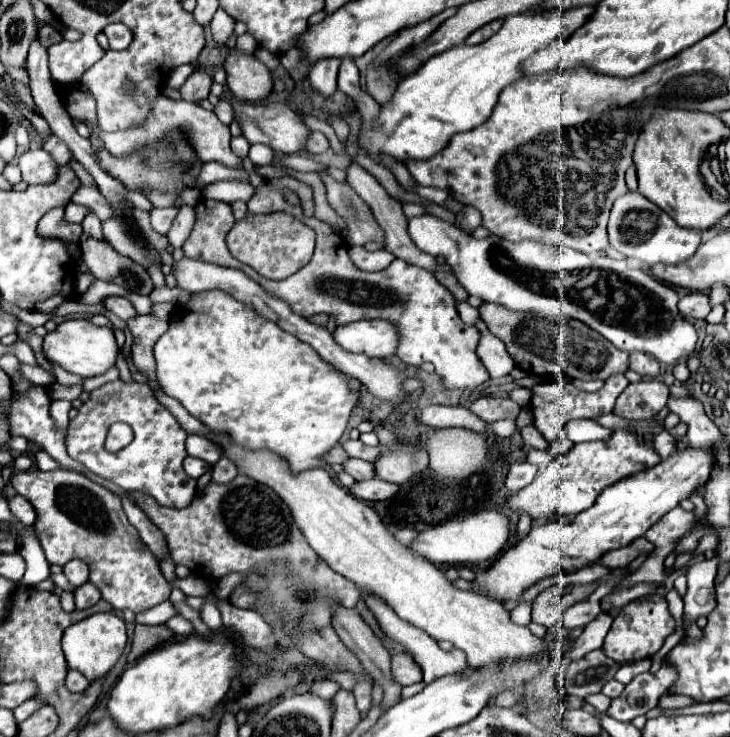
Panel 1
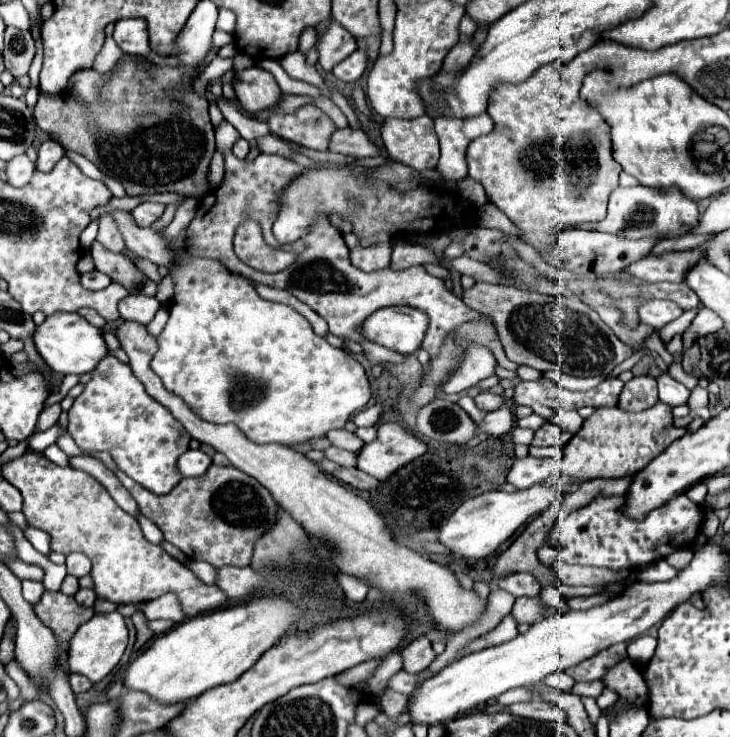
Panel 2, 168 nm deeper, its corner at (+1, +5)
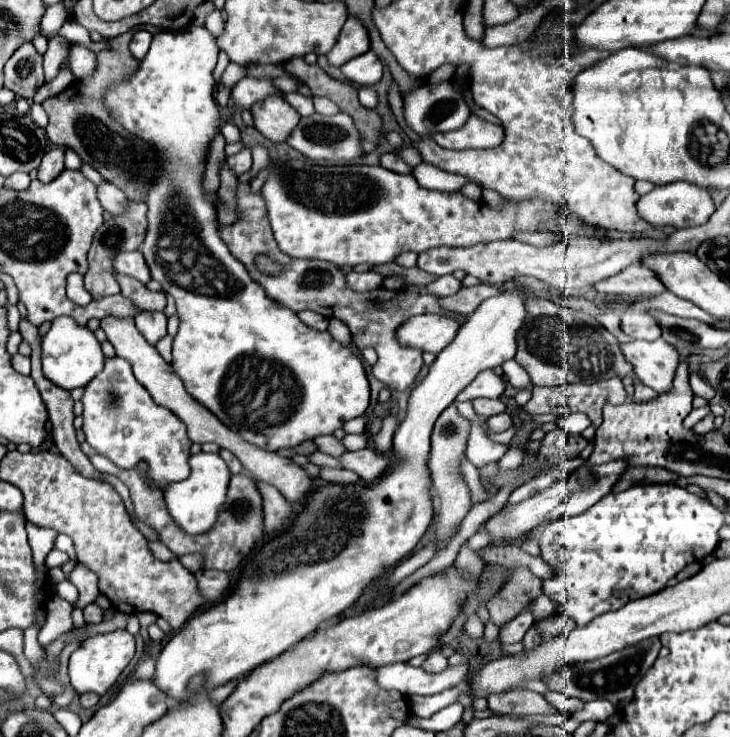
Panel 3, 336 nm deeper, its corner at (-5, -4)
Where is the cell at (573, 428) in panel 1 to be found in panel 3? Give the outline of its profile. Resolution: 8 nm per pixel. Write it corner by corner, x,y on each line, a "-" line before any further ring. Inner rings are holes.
571,413
561,419
561,429
571,435
581,435
589,425
591,425
591,421
585,413

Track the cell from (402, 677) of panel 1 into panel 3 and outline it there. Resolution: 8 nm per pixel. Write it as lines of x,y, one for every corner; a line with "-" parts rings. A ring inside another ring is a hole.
431,651
427,661
423,663
423,669
427,673
441,673
447,669
447,657
443,657
439,651

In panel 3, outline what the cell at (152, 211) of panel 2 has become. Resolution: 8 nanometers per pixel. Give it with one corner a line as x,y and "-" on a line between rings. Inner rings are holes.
129,201
127,209
117,215
107,219
93,237
91,249
89,249
89,271
85,273
85,289
93,295
93,299
101,299
107,295
117,295
119,293
119,283
115,279
115,269
113,269
113,255
121,251
135,251
145,239
147,231
147,205
145,203
135,203
-
115,249
115,251
113,251

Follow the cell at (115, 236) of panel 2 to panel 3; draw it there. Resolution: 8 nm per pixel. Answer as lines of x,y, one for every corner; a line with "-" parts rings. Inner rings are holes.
141,251
119,253
115,257
115,269
117,269
117,273
129,275
129,277
141,281
141,283
149,283
149,279
151,279
151,273
147,269
147,263
145,263

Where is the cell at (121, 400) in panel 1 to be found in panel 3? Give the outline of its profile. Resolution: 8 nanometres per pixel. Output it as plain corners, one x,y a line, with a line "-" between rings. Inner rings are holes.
107,357
101,373
83,389
83,433
87,443
123,469
133,469
139,461
149,465
147,477
165,489
173,481
189,477
189,447
185,425
167,409
157,405
147,389
135,381
131,365
121,357

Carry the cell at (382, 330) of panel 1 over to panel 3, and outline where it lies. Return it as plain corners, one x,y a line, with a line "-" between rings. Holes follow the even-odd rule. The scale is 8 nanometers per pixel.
417,315
399,327
397,339
407,347
439,353
455,339
459,327
461,323
447,315

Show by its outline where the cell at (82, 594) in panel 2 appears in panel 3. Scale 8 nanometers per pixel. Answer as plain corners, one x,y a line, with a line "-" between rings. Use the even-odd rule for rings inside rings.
95,603
87,605
83,613
85,613
85,621
87,623
101,623
103,621
103,609
99,605
95,605

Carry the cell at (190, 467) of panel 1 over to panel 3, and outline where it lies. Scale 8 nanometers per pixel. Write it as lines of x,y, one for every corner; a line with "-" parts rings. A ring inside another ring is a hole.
201,451
197,455
191,455
189,465
191,465
191,475
185,481
167,485
165,503
179,529
183,529
189,535
201,535
207,533
215,525
215,519
219,517
219,509
227,499
227,485
231,479
231,471
217,453

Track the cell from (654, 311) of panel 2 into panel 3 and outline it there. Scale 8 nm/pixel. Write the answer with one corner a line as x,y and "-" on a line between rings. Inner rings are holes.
623,313
619,321
619,329
631,339
655,341
661,337
661,329
655,319
647,313

